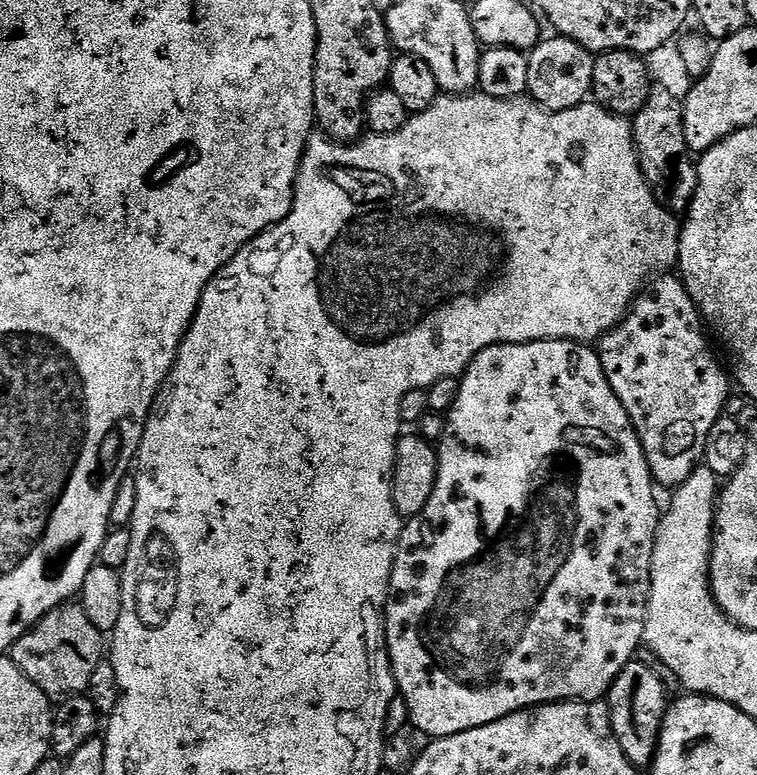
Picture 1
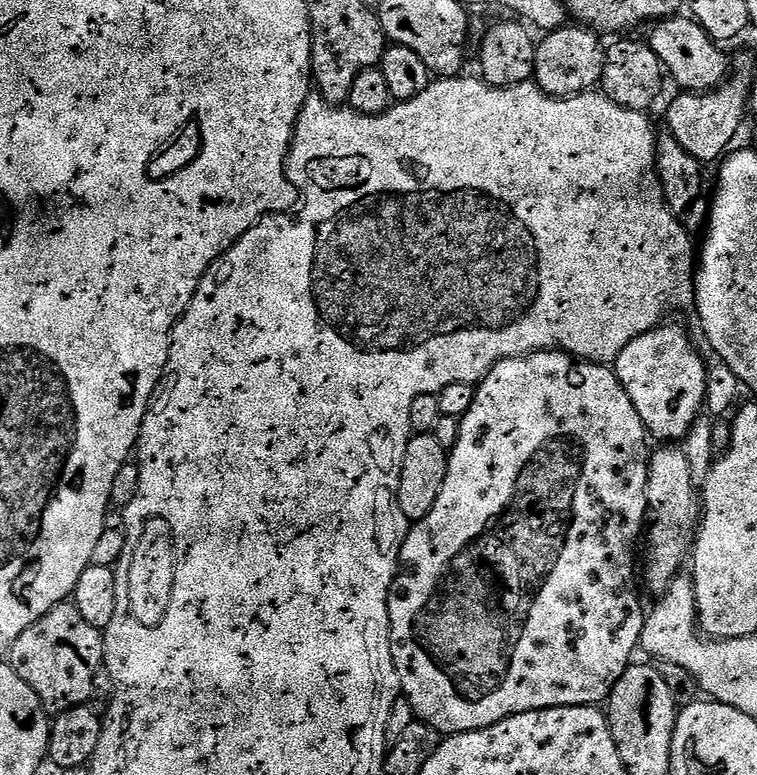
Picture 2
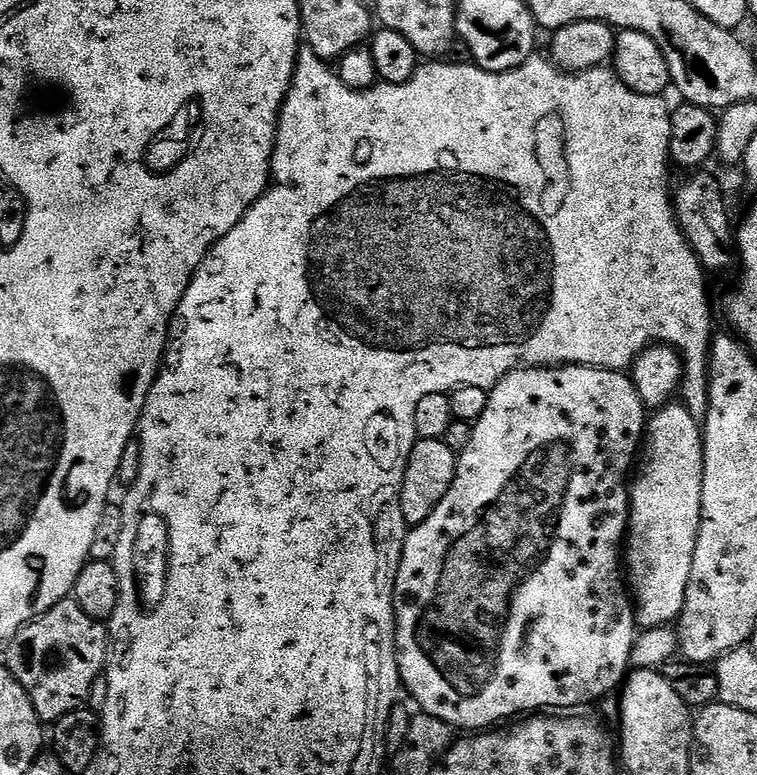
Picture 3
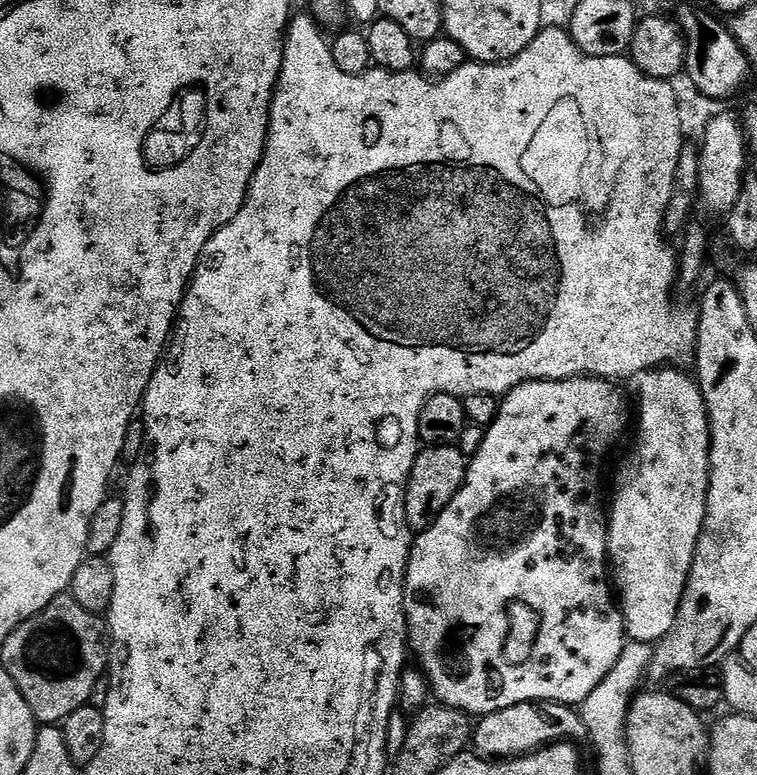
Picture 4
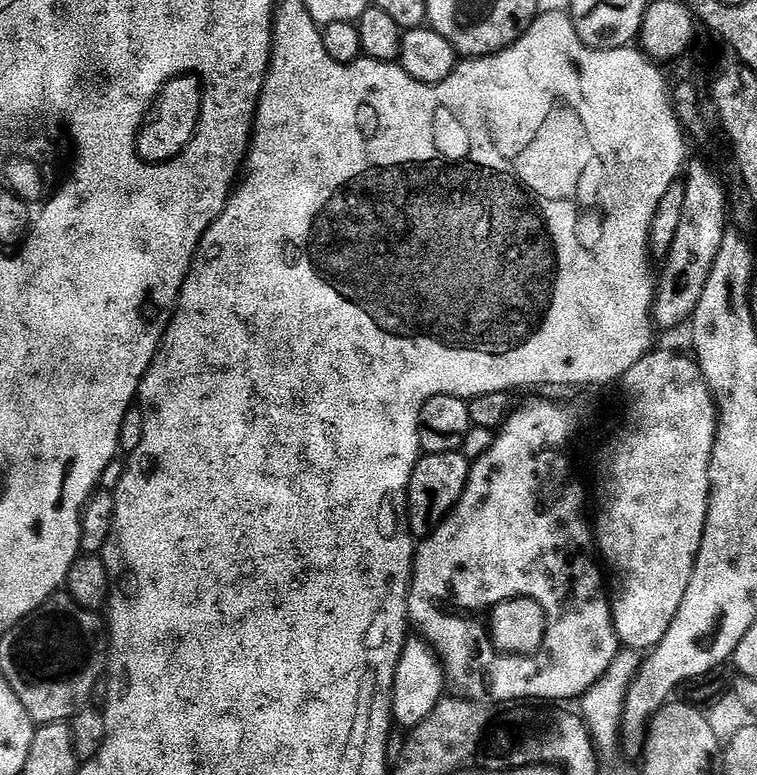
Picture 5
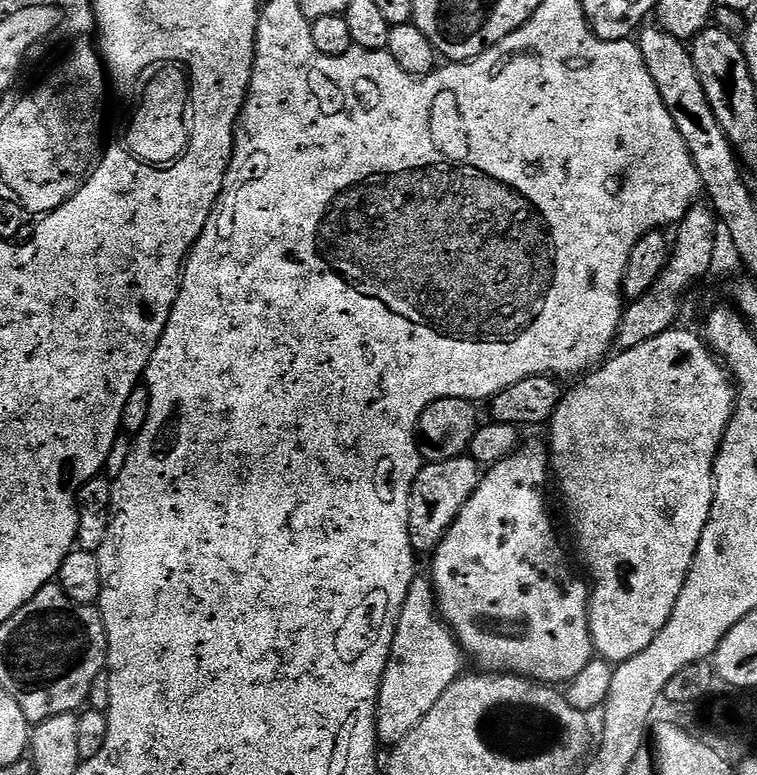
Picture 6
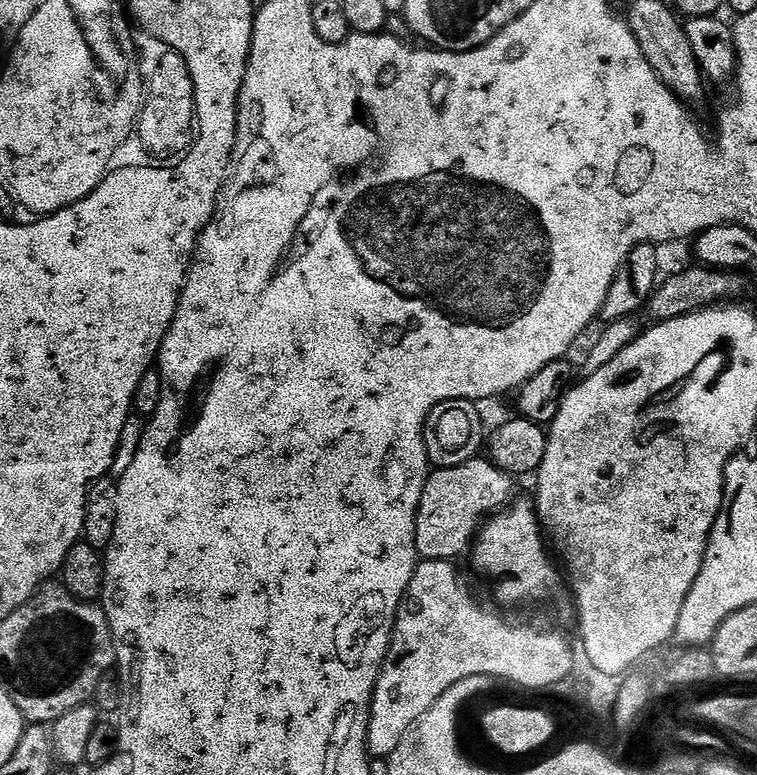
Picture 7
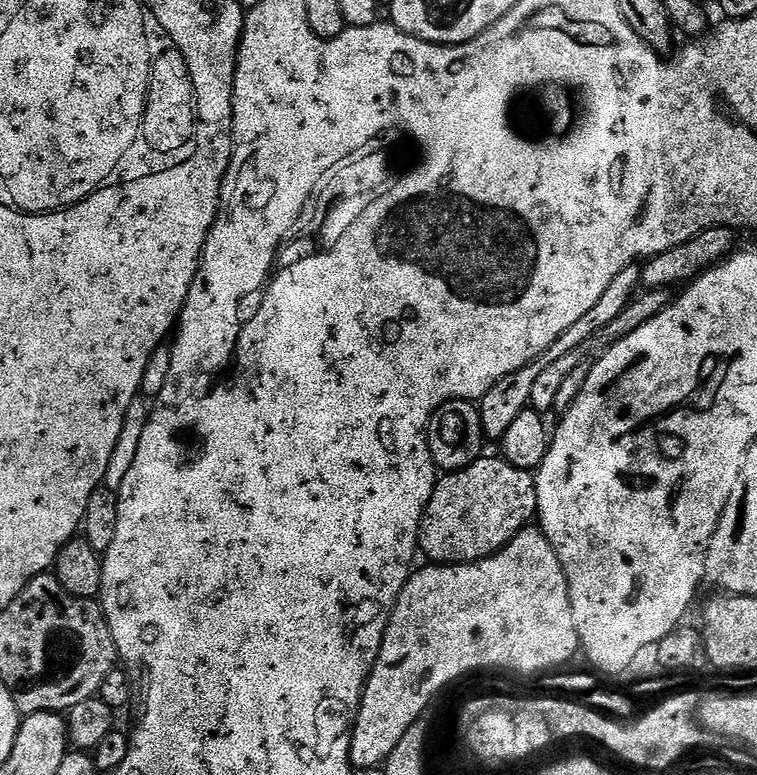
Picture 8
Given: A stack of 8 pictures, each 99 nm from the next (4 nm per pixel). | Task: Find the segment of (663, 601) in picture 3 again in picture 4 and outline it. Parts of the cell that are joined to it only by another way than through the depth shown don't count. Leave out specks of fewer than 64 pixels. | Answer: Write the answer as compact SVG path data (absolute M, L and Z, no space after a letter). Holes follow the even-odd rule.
M660 366L655 370L643 373L639 377L638 383L640 383L640 425L636 428L636 453L633 454L628 469L616 480L616 497L612 500L612 513L610 510L606 516L608 559L610 561L610 572L614 577L614 584L618 589L618 603L624 614L627 639L638 644L655 646L663 640L666 634L670 634L670 626L674 626L674 622L678 618L680 603L688 585L688 575L696 557L696 548L700 545L700 535L704 529L704 515L708 509L708 471L710 470L712 431L708 425L708 411L704 405L704 396L700 393L700 385L687 371L671 366Z

